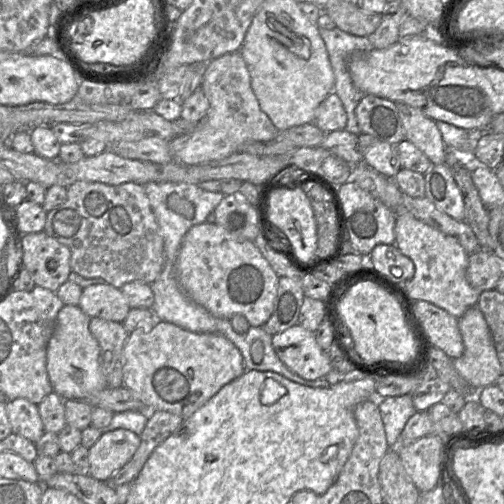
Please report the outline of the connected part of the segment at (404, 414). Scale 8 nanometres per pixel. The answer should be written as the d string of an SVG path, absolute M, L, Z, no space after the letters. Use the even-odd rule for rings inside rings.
M411 395L380 397L377 402L381 414L386 442L390 449L396 449L401 442L401 433L409 418L417 411Z

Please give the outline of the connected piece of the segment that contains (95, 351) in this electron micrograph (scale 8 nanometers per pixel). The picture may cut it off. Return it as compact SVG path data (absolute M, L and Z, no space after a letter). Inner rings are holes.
M64 305L47 345L46 368L53 392L64 400L86 400L106 387L100 365L100 346L89 329L90 318L79 306Z

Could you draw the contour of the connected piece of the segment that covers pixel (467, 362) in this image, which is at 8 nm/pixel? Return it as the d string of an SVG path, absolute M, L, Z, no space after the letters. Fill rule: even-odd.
M477 305L458 319L458 327L464 352L461 357L453 359L456 371L473 390L495 384L503 373L489 327Z

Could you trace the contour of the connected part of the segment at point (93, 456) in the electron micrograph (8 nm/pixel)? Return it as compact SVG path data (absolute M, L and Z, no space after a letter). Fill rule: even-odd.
M126 429L102 433L89 451L89 475L106 481L126 465L140 445L140 436Z

